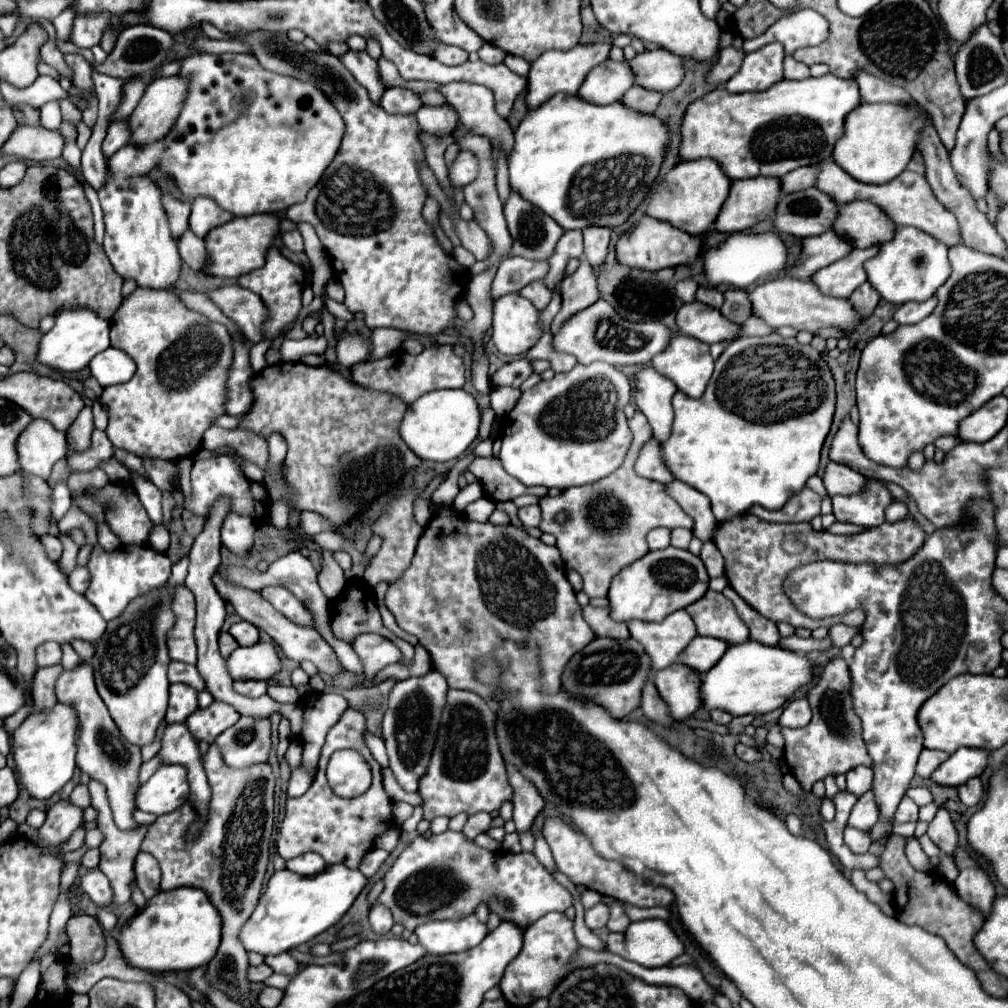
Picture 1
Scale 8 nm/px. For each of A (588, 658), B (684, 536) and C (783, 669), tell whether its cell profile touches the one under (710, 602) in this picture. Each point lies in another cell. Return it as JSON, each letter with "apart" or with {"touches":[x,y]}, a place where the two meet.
{"A":"apart","B":"apart","C":{"touches":[740,643]}}

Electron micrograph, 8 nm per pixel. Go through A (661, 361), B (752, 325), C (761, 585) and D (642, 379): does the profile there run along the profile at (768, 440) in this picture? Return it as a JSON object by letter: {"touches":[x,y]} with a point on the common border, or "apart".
{"A":{"touches":[705,388]},"B":{"touches":[755,336]},"C":{"touches":[732,516]},"D":{"touches":[672,417]}}

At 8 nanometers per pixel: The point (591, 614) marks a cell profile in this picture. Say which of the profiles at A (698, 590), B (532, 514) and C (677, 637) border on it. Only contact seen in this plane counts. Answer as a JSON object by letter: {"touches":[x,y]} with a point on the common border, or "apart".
{"A":{"touches":[613,618]},"B":"apart","C":{"touches":[628,629]}}

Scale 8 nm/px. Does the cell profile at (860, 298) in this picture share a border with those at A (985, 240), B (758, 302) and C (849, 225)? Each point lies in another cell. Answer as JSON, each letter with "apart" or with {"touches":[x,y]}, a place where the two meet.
{"A":"apart","B":{"touches":[854,309]},"C":"apart"}

